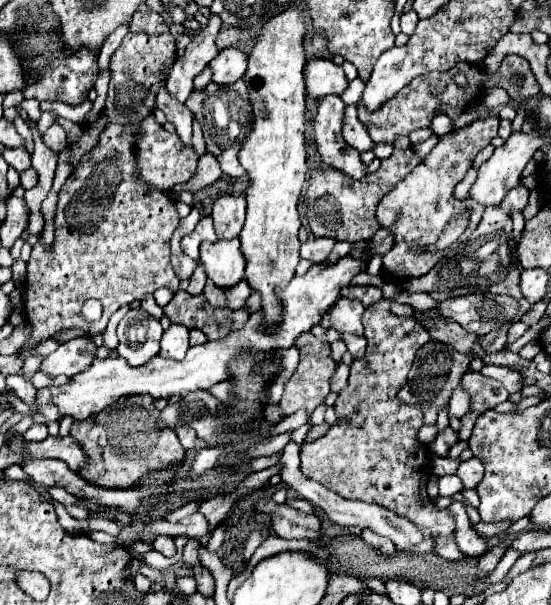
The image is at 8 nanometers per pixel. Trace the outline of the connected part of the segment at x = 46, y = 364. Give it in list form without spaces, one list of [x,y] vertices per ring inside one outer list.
[[[71,339],[59,345],[57,351],[47,355],[39,371],[47,375],[67,375],[73,377],[81,371],[87,371],[97,357],[97,345],[91,339]]]

